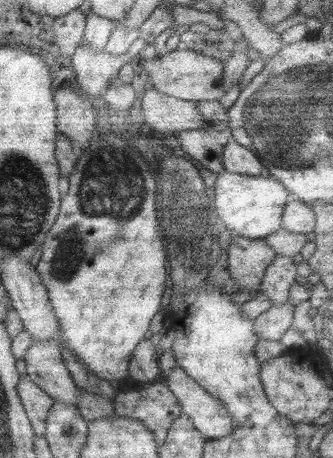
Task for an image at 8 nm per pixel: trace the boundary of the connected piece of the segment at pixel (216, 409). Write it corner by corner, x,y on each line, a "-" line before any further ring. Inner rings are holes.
172,367
171,373
162,378
166,387
174,394
178,405
180,406
181,413
188,416
188,420
198,432
201,433
204,439
218,440
225,437
232,431
232,418
228,414
228,410
222,406
220,401
215,397
206,393
198,384
196,384
180,367

